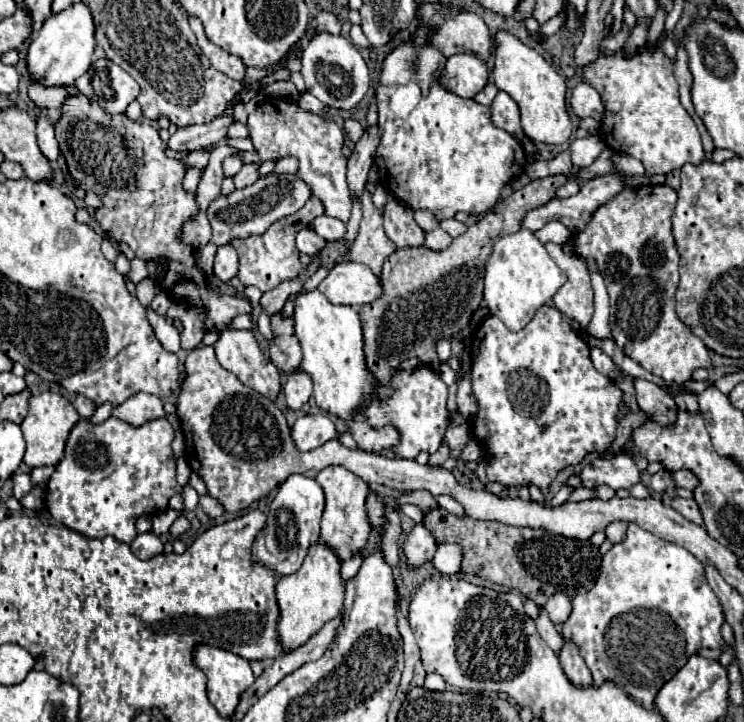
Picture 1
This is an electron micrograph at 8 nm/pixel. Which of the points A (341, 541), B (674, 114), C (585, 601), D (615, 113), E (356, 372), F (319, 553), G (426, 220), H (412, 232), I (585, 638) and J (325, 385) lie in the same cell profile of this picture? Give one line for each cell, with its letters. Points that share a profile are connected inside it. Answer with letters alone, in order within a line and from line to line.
A
B D
C I
E J
F
G
H

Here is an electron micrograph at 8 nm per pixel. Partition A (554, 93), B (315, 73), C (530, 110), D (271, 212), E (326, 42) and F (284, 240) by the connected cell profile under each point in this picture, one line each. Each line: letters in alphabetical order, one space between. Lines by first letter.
A C
B E
D
F

